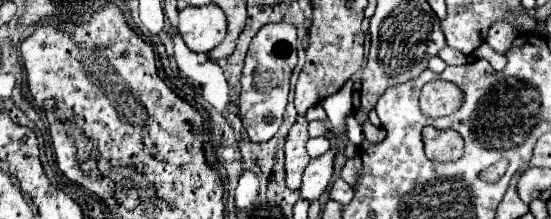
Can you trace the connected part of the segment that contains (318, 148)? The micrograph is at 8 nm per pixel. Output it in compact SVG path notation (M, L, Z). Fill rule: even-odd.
M327 136L313 138L313 140L311 140L311 144L307 142L307 152L309 152L309 156L311 156L311 158L321 156L323 152L327 152L327 148L329 148L329 138L327 138ZM309 148L311 148L311 150L309 150Z

